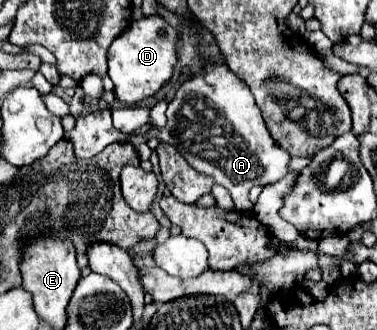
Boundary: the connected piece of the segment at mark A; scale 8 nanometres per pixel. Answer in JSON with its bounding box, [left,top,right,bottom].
[149,65,291,211]

